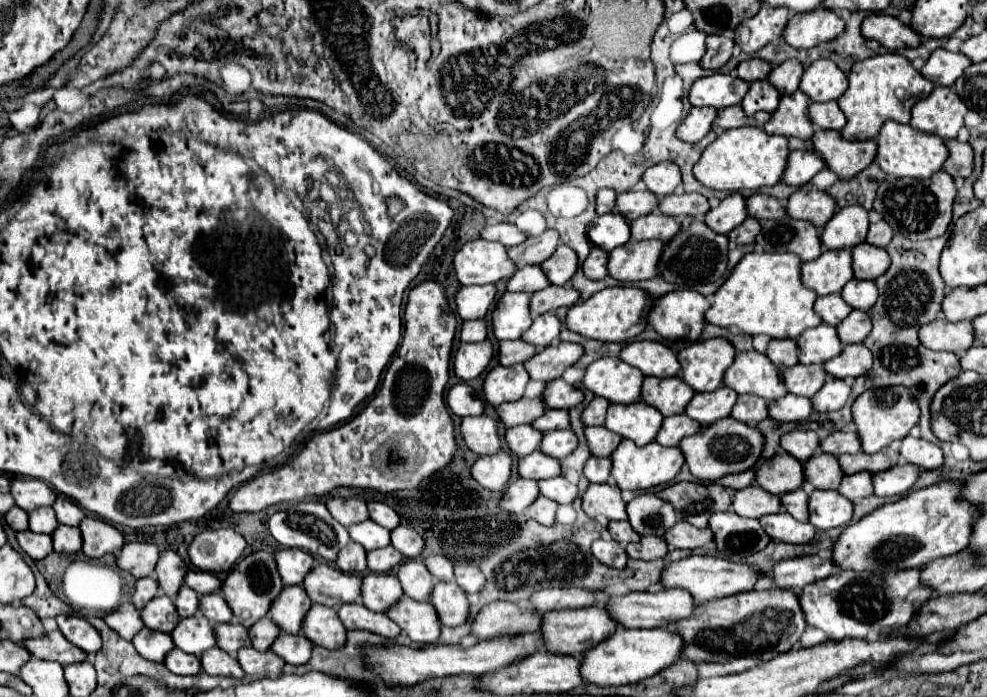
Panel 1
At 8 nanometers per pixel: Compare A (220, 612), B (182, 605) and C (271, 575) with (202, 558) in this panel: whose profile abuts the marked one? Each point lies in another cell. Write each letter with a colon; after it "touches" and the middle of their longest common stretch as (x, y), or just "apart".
A: apart
B: apart
C: touches (229, 571)

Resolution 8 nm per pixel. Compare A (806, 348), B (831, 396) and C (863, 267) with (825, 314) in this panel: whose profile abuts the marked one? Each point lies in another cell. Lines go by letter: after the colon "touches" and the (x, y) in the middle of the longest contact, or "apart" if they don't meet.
A: touches (828, 324)
B: apart
C: apart

